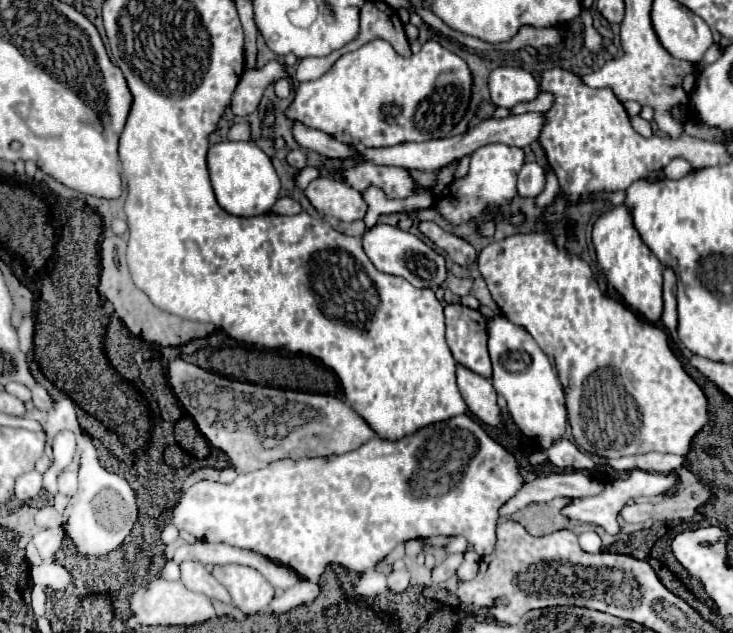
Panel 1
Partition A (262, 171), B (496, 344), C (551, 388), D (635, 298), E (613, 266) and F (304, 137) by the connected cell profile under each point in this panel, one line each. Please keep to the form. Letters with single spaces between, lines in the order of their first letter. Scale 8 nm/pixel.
A
B C
D E
F

